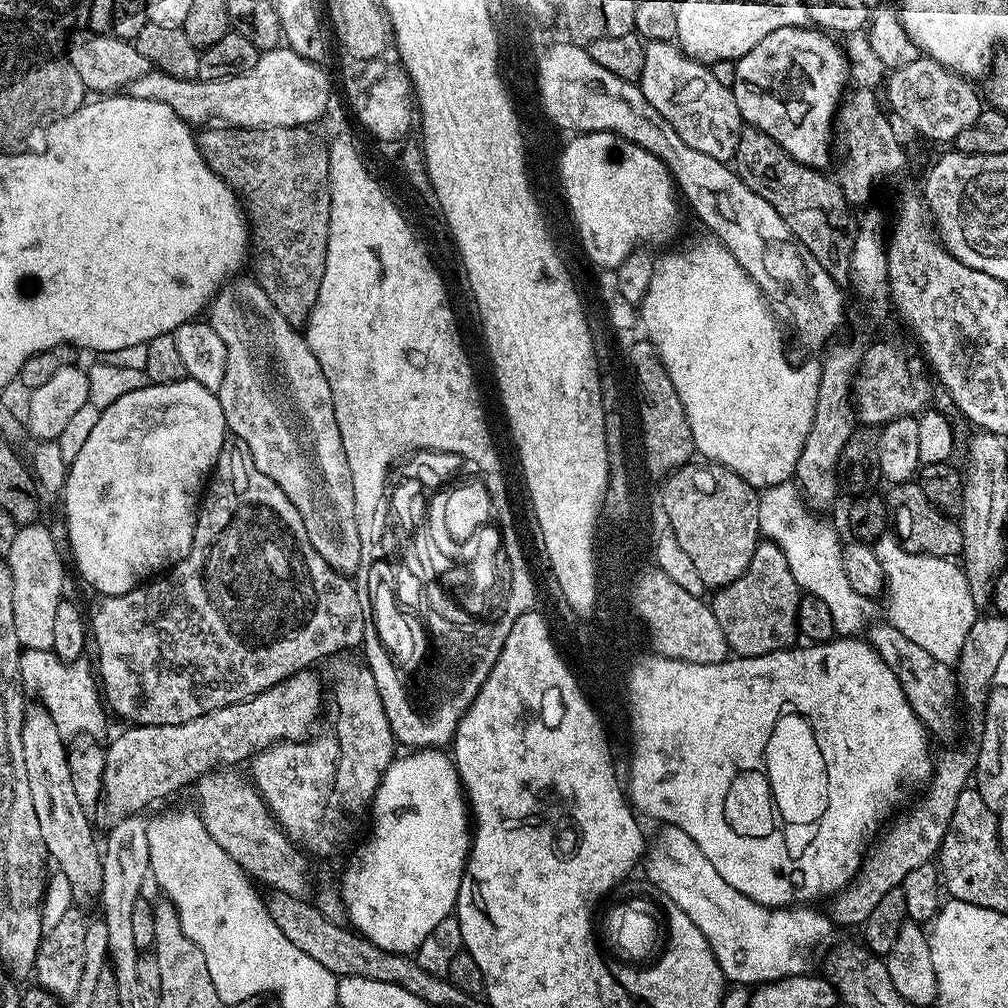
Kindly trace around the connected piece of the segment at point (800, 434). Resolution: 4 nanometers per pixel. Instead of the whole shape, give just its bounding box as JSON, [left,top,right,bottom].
[638,234,820,490]

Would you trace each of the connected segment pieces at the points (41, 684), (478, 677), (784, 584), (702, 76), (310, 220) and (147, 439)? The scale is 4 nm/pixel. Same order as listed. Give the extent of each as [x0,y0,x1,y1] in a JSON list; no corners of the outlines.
[[20,649,106,734],[362,559,536,750],[711,539,802,657],[638,41,742,162],[196,126,330,326],[62,378,229,596]]

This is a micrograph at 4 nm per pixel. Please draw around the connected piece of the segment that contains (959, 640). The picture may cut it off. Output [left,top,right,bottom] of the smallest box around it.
[874,534,978,665]

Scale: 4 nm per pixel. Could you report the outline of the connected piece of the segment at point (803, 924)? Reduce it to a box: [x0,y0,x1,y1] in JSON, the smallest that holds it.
[642,826,834,986]

